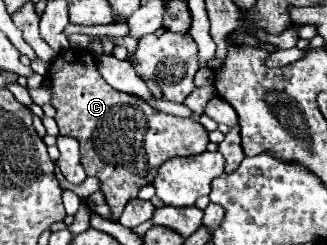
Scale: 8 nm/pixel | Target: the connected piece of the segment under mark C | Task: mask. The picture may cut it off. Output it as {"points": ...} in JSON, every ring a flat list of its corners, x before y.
{"points":[[68,49,60,53,50,63,48,79,52,83,52,105,58,111,56,123,58,123,60,135,70,135,78,139,82,167,88,175,94,175,102,181,102,193,106,195,106,201,114,213,114,219,118,219,120,213,124,211,124,205,138,195,140,187,154,181,156,171,164,161,168,161,174,155,198,155,206,151,206,145,210,143,208,131,194,117,182,119,182,117,158,113,142,99,112,89,98,73,96,57,86,49]]}

